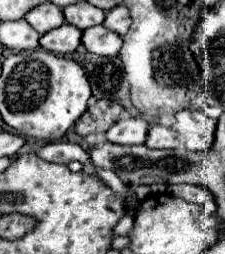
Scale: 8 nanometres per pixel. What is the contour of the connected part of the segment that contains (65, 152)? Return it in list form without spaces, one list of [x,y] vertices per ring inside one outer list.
[[[50,142],[50,144],[44,144],[42,148],[36,150],[36,154],[46,160],[46,162],[56,162],[56,164],[70,164],[74,158],[80,160],[84,164],[84,172],[88,174],[94,174],[94,168],[88,160],[88,154],[78,146],[78,144],[72,144],[72,142]]]

